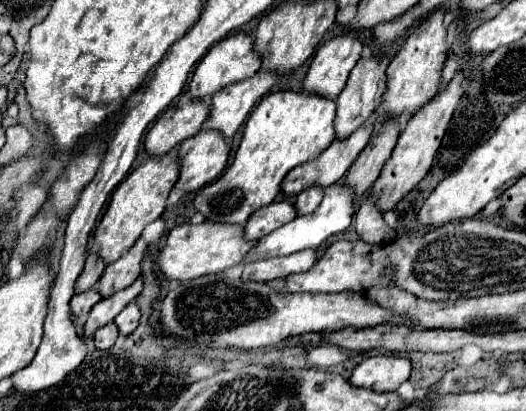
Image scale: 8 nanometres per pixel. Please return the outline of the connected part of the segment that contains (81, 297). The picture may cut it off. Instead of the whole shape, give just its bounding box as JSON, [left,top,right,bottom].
[70,289,102,317]

